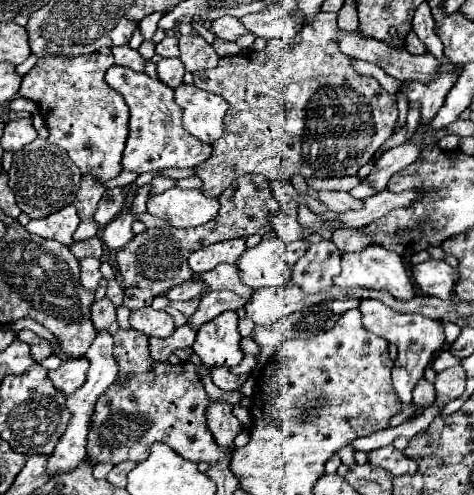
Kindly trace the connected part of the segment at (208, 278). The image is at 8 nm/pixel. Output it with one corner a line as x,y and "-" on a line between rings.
221,264
221,266
215,266
213,270
209,272
203,272
201,274
201,280
205,282
205,286
209,290
231,290
243,298
251,298
253,290
245,284
241,284
239,276
237,276
237,268
235,264

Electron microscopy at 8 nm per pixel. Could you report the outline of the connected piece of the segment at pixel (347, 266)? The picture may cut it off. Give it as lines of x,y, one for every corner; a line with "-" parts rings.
369,246
355,254
345,254
341,258
341,274
333,278
333,282
341,288
365,288
365,290
385,290
397,300
411,300
415,298
415,288
409,280
407,268
401,262
401,256
397,256
393,250
387,250
383,246

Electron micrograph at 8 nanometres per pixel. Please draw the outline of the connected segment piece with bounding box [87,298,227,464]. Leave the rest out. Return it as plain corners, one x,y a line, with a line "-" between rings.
109,298
95,300
89,308
91,312
91,322
97,332
109,332
113,336
113,356
117,358
119,364
119,376
113,386
95,404
95,414
91,418
89,426
89,436
87,436
87,450
89,450
89,460
91,462
143,462
149,456
149,448
155,442
169,444
179,456
191,460
191,462
217,462
227,456
223,448
219,448
213,440
213,434
207,428
207,418
205,418
205,406
209,406
203,382
199,378
197,366
191,362
179,362
179,364
169,364
169,362
156,362
150,356
149,338
145,334
139,334
135,330
121,330
117,320
115,320
115,306

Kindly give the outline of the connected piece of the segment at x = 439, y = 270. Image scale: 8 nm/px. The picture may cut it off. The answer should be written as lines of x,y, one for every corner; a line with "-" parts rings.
427,260
411,268
415,284
425,296
451,298
451,290
457,280
457,270
451,268
445,260

